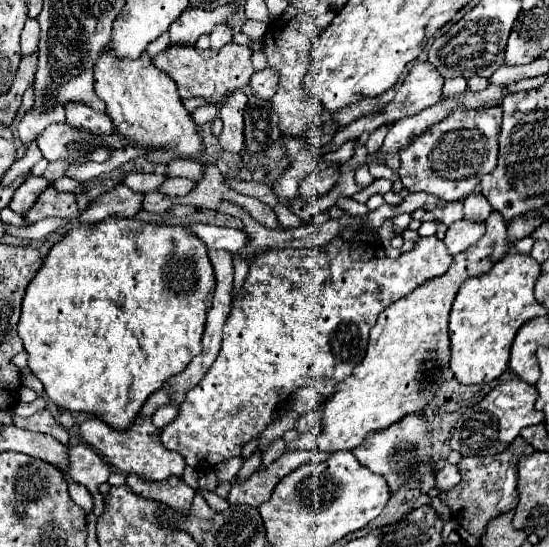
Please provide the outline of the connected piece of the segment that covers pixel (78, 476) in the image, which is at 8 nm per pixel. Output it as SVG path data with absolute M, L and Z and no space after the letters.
M76 445L68 449L68 467L62 471L66 483L80 483L92 495L98 493L98 485L108 481L110 467L88 445Z

